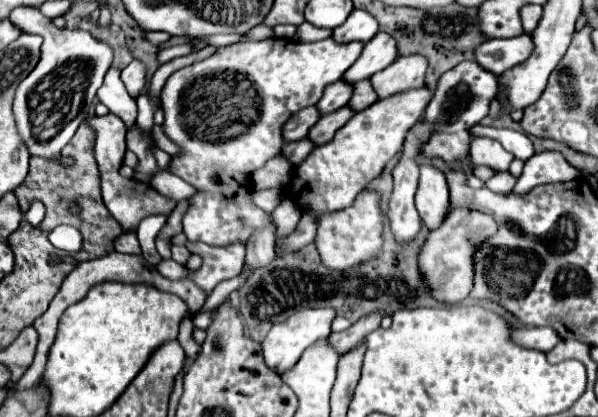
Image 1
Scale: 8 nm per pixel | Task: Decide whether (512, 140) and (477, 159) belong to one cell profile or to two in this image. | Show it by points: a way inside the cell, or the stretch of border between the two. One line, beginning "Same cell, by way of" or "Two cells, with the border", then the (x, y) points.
Two cells, with the border (471, 136), (486, 136), (495, 139), (504, 146), (505, 150), (508, 150), (510, 153), (512, 153), (512, 155), (515, 158)

